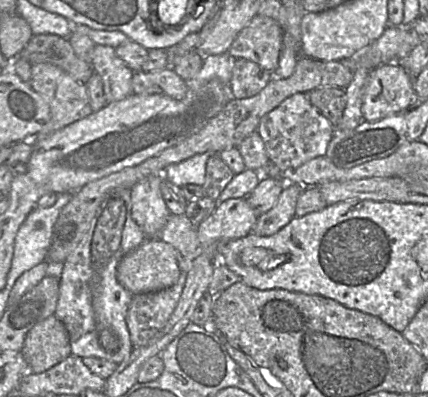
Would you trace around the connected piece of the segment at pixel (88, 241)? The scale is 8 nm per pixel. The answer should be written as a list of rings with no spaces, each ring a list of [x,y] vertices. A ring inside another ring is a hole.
[[[116,188],[106,194],[91,221],[89,230],[63,262],[59,278],[59,298],[54,316],[65,326],[71,347],[71,355],[96,357],[115,364],[127,359],[133,349],[126,315],[132,294],[117,279],[117,267],[121,259],[139,247],[147,236],[132,218],[131,189]]]

